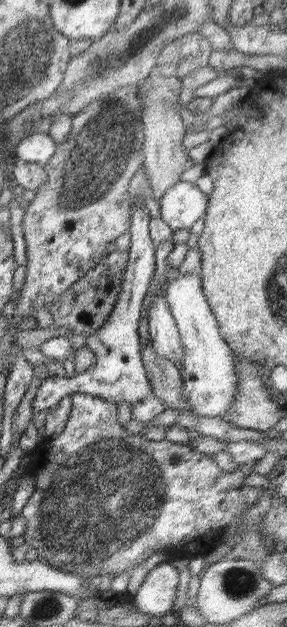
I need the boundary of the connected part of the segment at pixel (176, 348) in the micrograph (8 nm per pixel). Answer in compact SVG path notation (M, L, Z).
M163 291L148 311L148 333L149 339L154 345L154 351L160 357L174 363L182 363L184 350L182 350L180 330L176 326L176 320L166 303L166 295L163 294Z

